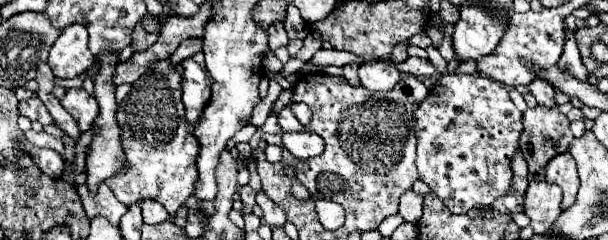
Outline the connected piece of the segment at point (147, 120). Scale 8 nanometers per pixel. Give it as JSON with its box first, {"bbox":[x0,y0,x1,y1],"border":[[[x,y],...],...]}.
{"bbox":[108,59,200,215],"border":[[[168,59],[156,61],[148,75],[142,75],[132,85],[132,91],[118,107],[116,119],[122,129],[128,171],[120,173],[118,181],[108,181],[108,187],[124,205],[132,205],[140,199],[154,199],[162,203],[170,215],[176,215],[186,199],[194,195],[194,185],[198,181],[196,155],[200,147],[192,135],[192,125],[184,117],[180,67],[170,67]]]}

